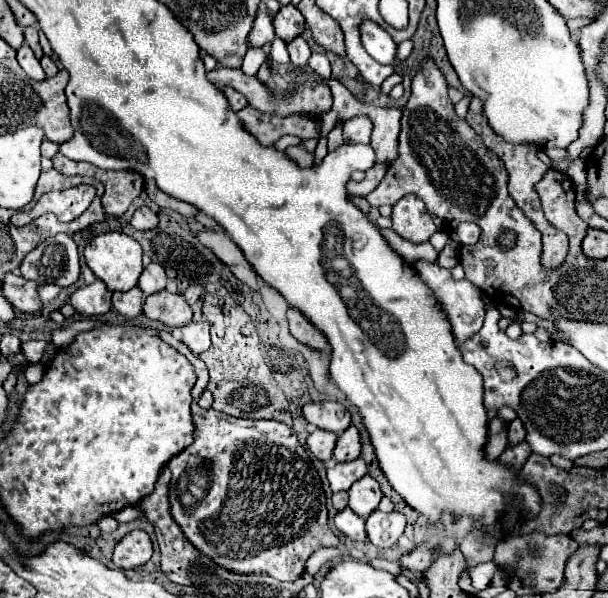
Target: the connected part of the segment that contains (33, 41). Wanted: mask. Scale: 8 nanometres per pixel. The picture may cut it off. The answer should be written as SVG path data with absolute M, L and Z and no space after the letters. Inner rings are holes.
M26 27L24 29L24 39L26 39L26 43L30 45L30 49L34 51L34 55L38 57L38 59L42 59L42 47L40 47L40 43L38 43L38 29L36 27Z

